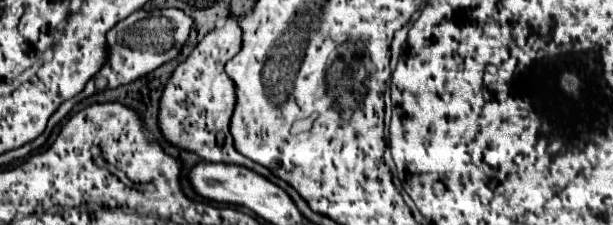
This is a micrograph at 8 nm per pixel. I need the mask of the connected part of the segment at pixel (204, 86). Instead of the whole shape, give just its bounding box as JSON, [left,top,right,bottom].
[158,18,282,186]

